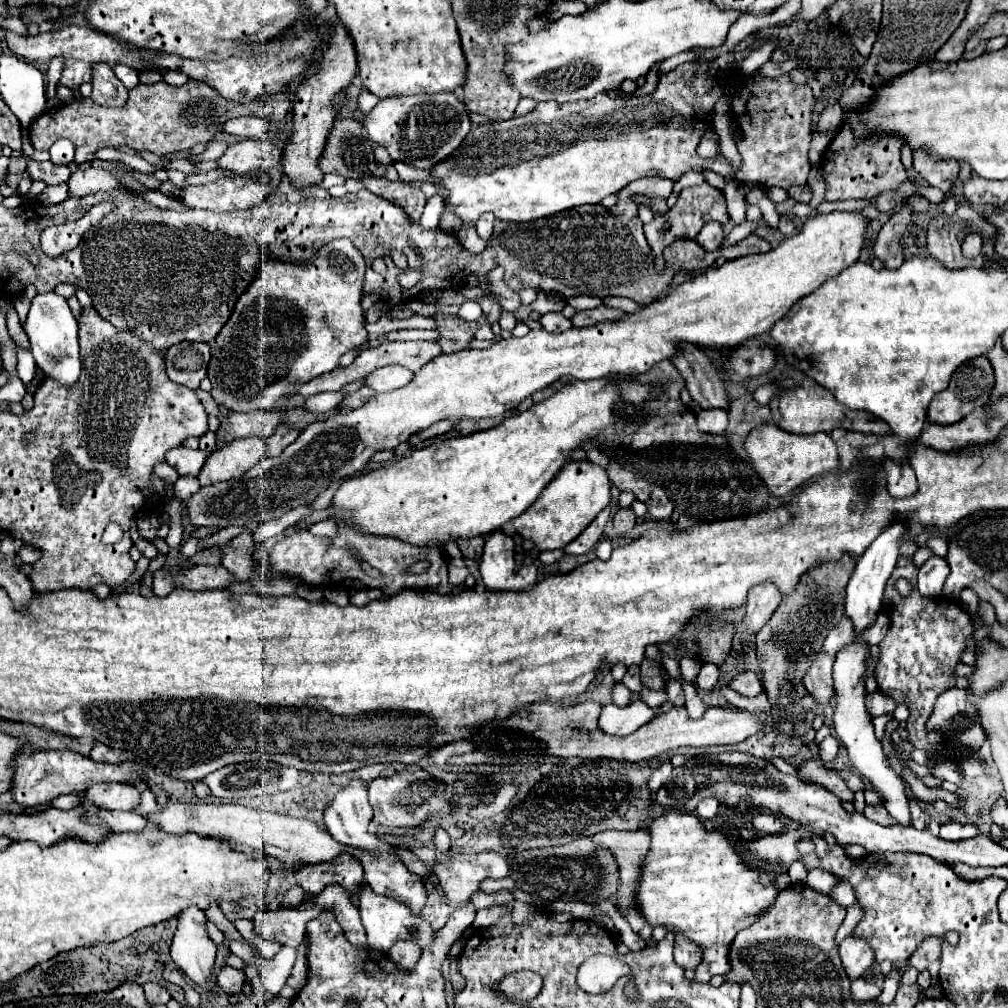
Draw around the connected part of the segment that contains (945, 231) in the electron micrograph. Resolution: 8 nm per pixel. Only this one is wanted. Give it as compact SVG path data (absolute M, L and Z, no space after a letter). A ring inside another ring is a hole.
M959 207L955 215L939 213L933 217L927 229L927 249L933 259L937 259L947 269L965 269L965 267L985 267L983 257L965 259L961 251L961 241L967 233L977 231L977 227L989 227L983 217L971 207Z

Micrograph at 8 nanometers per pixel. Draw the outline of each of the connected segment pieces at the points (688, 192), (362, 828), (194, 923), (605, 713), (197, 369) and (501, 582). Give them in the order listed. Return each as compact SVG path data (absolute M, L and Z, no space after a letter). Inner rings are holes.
M701 183L697 187L687 187L681 191L677 203L669 209L669 213L659 221L661 227L653 227L651 223L645 223L645 237L649 241L649 247L655 255L659 255L667 245L671 245L671 241L675 239L695 239L699 229L707 223L707 221L717 221L717 223L727 223L729 221L729 213L727 213L727 205L725 205L725 197L723 191L711 187L709 183Z
M357 781L351 783L349 787L345 787L341 793L337 793L335 799L329 803L329 807L325 809L325 827L333 835L335 841L339 841L347 847L359 849L359 851L367 851L367 853L395 853L395 847L391 847L389 843L381 841L379 837L369 833L371 819L373 819L373 809L367 801L367 789Z
M187 907L177 915L177 931L171 945L171 959L191 981L207 987L213 963L215 943L207 937L205 915L199 907Z
M635 699L623 709L611 703L603 707L599 717L599 727L611 735L629 735L641 725L649 723L655 717L655 713L657 711L651 709L643 699Z
M179 343L165 353L167 377L189 389L197 389L201 379L207 375L211 353L209 345L203 343Z
M495 529L487 537L479 571L489 591L527 591L537 583L537 567L517 561L515 541L501 529Z

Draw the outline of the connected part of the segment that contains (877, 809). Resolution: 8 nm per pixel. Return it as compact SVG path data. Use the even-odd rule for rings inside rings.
M867 805L865 811L863 811L863 815L865 815L867 819L879 823L879 825L893 825L891 815L887 813L887 809L883 809L883 805Z

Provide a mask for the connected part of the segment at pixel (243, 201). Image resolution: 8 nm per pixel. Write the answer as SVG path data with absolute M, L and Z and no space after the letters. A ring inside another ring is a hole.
M221 179L215 183L187 187L179 193L179 201L211 211L231 211L249 209L257 201L263 201L271 183L261 183L255 179Z

